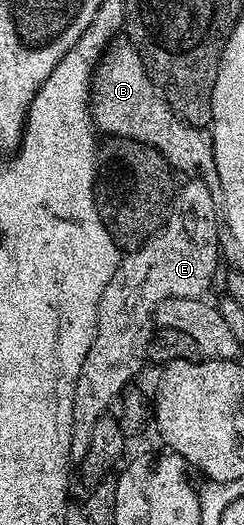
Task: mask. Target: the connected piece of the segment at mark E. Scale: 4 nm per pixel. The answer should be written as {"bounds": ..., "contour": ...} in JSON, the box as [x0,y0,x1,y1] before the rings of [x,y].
{"bounds":[70,181,218,464],"contour":[[[190,181],[175,190],[170,200],[173,216],[165,232],[158,234],[145,250],[139,251],[133,258],[126,260],[110,286],[106,288],[105,298],[102,299],[100,322],[98,324],[98,340],[94,343],[90,356],[84,357],[84,365],[80,365],[80,377],[76,377],[74,396],[72,397],[72,445],[70,446],[71,464],[81,464],[84,453],[88,453],[88,440],[92,438],[92,425],[100,421],[115,406],[116,397],[121,396],[118,387],[125,383],[126,378],[138,368],[142,358],[142,348],[146,344],[147,327],[151,311],[157,311],[161,299],[188,297],[196,299],[205,296],[214,274],[218,271],[218,231],[214,228],[214,213],[218,205],[207,185],[200,181]]]}

